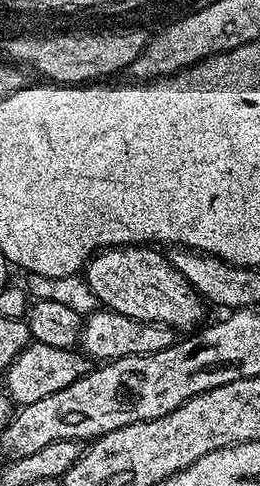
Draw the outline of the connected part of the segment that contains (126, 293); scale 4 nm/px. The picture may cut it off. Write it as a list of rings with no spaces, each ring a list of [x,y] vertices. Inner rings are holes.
[[[155,246],[104,248],[87,263],[85,279],[98,303],[108,312],[125,314],[134,320],[163,324],[167,328],[195,330],[204,323],[205,301]]]

